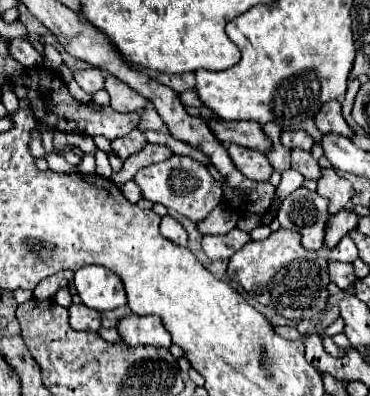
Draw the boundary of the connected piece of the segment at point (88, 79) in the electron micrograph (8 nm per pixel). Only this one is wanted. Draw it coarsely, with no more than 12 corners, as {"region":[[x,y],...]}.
{"region":[[99,68],[73,74],[73,80],[87,92],[103,88],[105,76]]}

